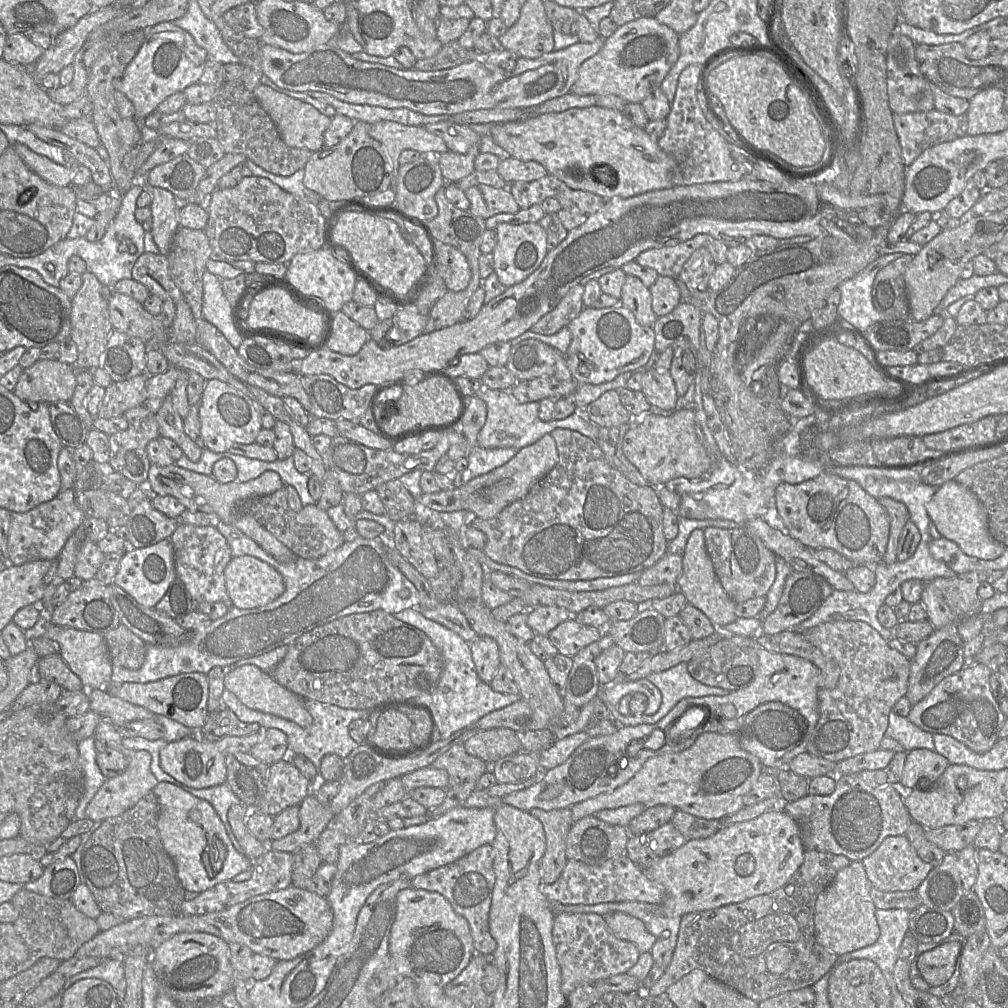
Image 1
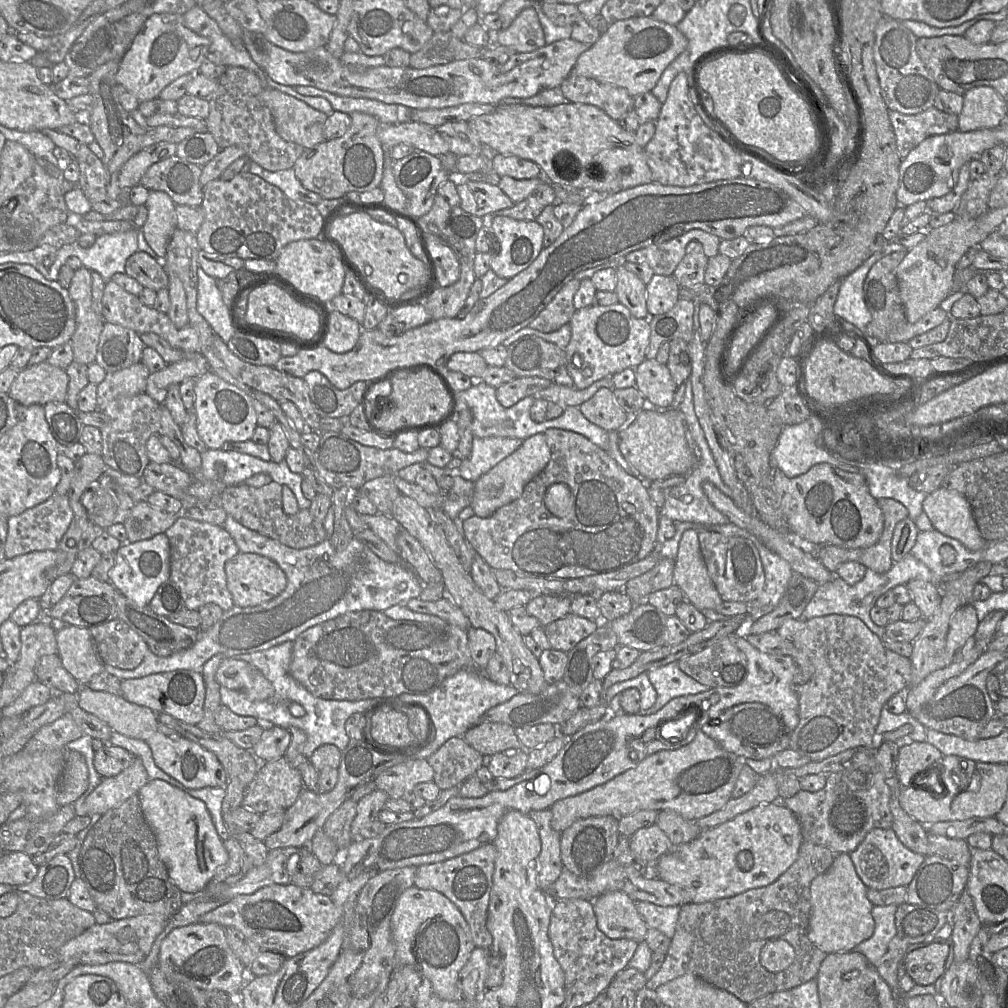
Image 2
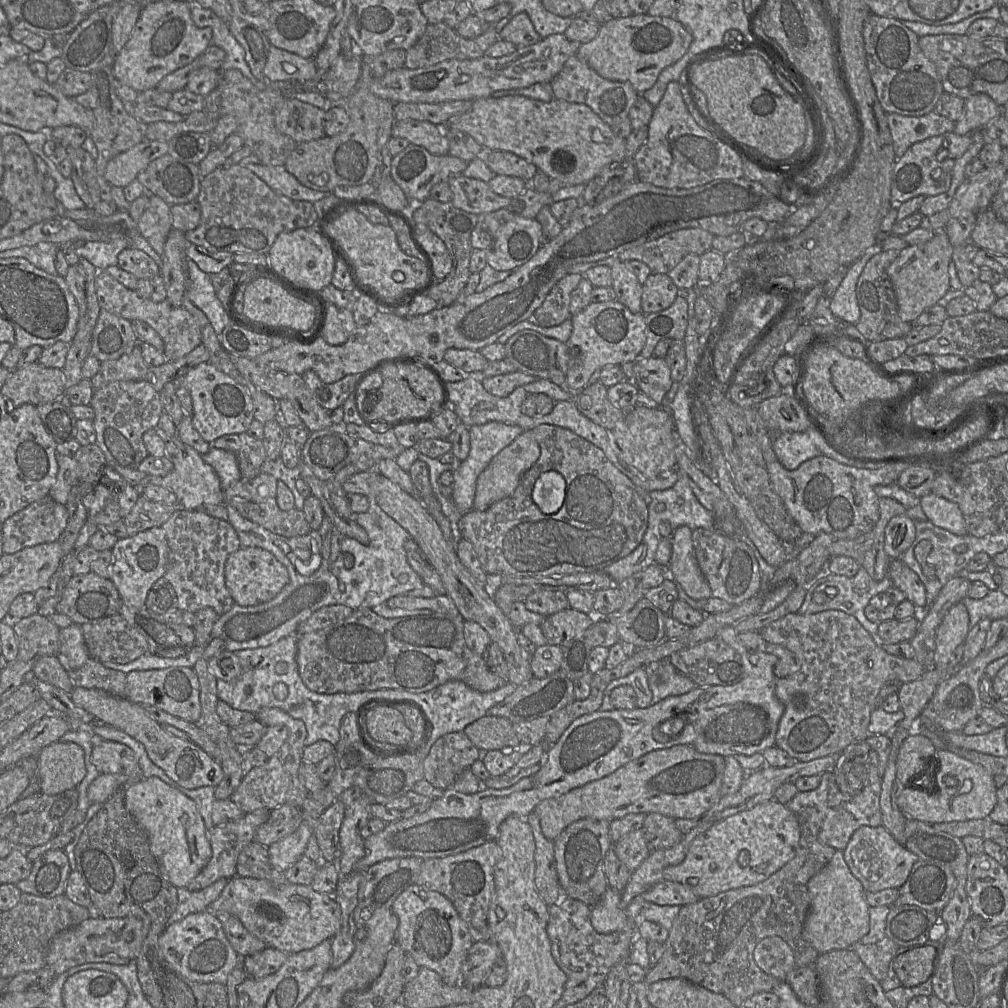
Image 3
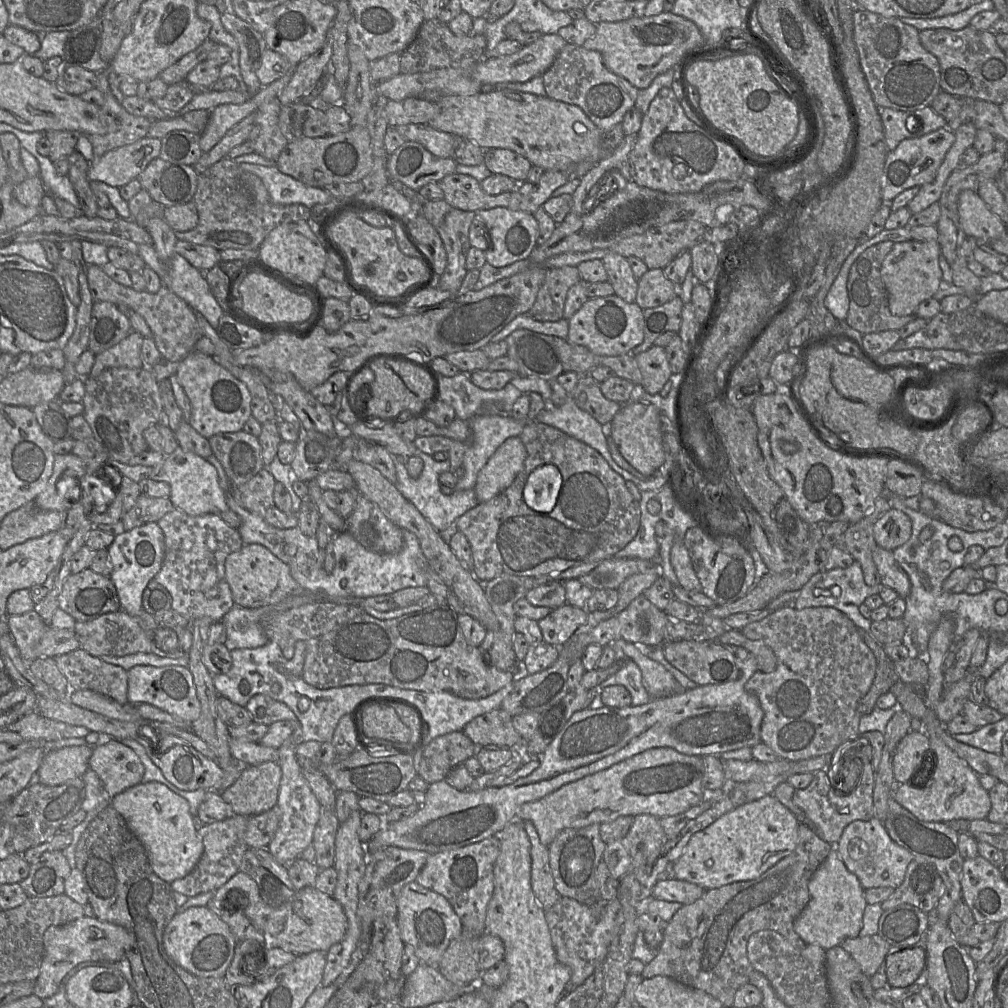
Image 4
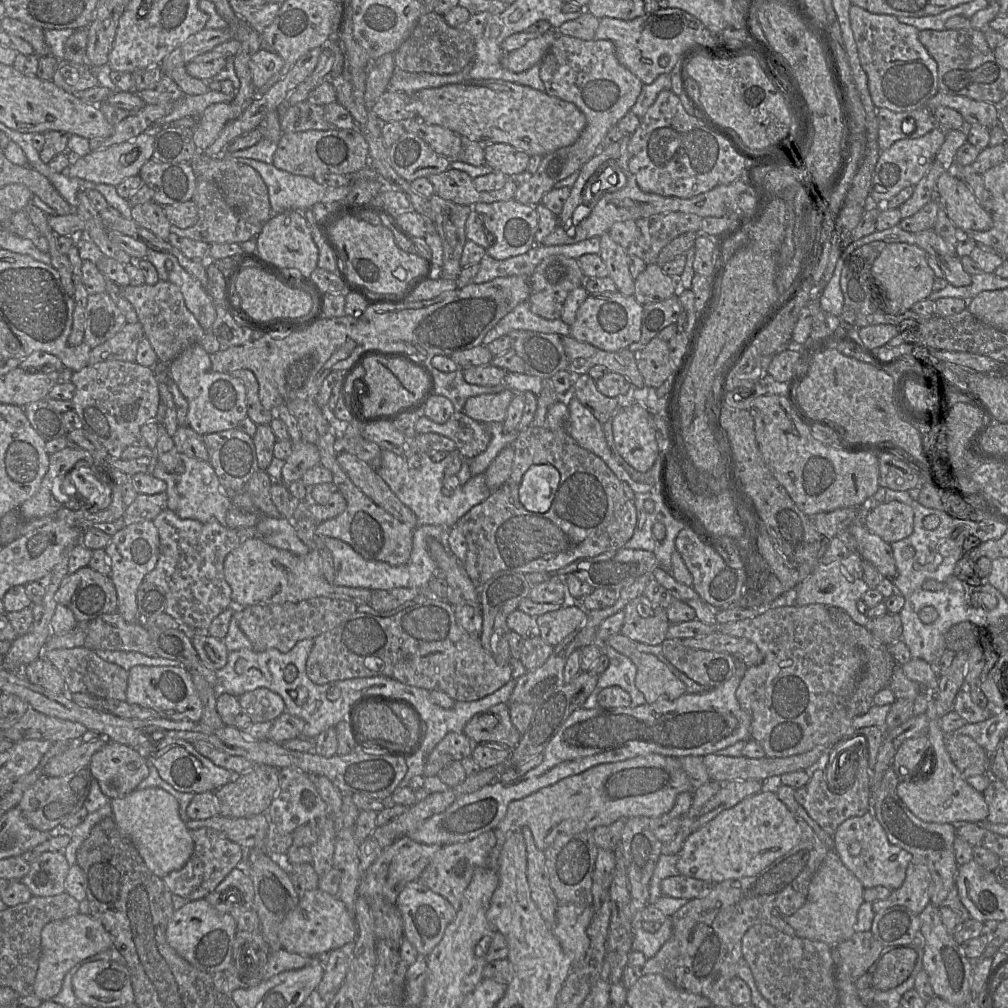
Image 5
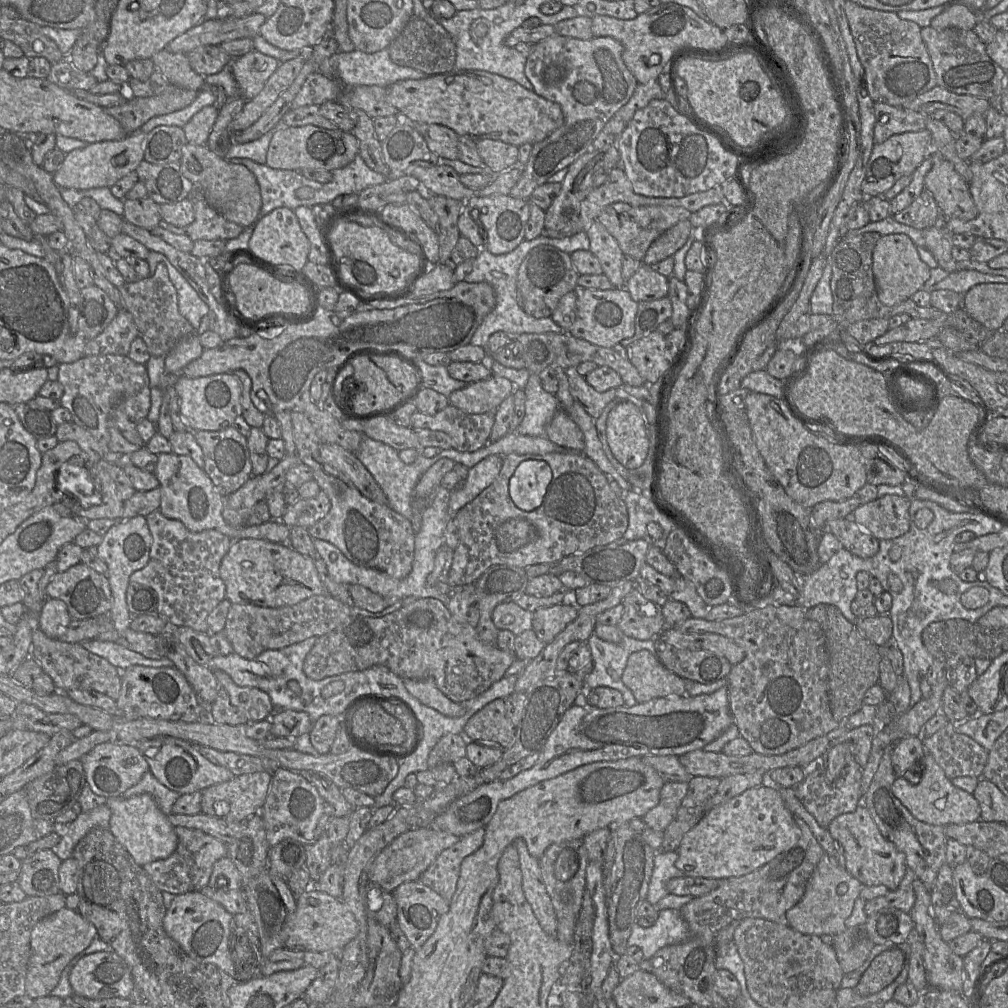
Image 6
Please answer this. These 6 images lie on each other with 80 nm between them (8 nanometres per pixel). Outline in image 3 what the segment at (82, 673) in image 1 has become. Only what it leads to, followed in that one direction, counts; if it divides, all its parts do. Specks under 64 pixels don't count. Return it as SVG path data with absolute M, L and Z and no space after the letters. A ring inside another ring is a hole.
M72 624L59 631L60 652L59 658L66 671L79 669L90 658L81 625Z

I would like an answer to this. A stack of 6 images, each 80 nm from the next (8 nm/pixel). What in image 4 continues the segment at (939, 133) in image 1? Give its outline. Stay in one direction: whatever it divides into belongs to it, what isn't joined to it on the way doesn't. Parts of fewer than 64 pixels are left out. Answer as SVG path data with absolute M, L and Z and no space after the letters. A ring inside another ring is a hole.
M930 106L910 112L891 108L879 108L879 111L889 151L905 139L918 138L948 127L946 119Z

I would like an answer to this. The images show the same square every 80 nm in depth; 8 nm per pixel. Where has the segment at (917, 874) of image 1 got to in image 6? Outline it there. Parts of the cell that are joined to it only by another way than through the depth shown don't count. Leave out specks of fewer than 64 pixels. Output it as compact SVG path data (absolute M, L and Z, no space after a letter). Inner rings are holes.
M863 804L854 812L841 814L833 819L828 831L841 850L843 867L862 885L884 885L891 891L898 888L907 870L905 854L883 837Z

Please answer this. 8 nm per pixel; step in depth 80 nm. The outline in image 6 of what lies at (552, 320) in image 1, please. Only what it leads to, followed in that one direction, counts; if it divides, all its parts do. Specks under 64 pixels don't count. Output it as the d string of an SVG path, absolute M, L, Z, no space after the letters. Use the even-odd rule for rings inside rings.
M547 244L533 248L522 261L517 275L517 288L524 299L524 311L535 318L551 317L561 298L576 289L578 277L568 253Z

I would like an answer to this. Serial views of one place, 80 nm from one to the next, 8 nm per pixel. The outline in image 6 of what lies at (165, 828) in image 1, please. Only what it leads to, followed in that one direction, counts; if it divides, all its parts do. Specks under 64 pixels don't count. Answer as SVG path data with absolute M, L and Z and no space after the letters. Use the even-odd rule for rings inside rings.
M150 794L130 798L109 797L106 805L111 811L109 830L139 866L166 859L176 850L178 838L175 827Z

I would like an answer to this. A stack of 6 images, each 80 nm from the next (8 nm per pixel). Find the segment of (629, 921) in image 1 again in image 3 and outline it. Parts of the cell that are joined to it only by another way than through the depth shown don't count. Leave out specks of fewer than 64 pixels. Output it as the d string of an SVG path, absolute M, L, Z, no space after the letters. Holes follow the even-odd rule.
M608 887L592 906L591 922L594 929L601 934L614 933L627 926L627 914L621 908L621 892Z

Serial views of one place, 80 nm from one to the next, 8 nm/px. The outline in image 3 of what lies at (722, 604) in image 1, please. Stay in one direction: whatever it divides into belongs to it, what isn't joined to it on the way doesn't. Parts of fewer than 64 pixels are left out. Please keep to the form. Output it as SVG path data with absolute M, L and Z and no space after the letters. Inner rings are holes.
M680 526L674 531L669 569L673 580L682 586L686 594L691 599L700 601L711 598L712 592L698 565L692 532L687 526Z

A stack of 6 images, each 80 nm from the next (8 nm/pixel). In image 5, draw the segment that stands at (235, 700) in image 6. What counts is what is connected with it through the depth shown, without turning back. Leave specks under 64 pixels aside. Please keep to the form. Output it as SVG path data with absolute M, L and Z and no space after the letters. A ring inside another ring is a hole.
M266 688L245 692L237 700L252 723L273 722L286 710L282 697Z

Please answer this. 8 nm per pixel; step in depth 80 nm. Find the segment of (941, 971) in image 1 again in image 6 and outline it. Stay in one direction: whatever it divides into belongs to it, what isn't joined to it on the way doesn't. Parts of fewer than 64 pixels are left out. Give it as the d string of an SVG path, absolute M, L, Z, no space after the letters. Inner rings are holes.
M893 948L877 955L862 974L854 990L860 996L873 995L889 986L900 974L905 953Z

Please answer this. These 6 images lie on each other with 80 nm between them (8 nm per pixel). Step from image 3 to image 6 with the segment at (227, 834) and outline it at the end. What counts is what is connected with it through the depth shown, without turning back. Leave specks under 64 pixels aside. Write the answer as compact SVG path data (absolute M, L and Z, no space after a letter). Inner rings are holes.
M184 827L174 829L178 838L176 850L166 859L145 864L143 869L162 892L179 895L201 891L209 883L215 862L227 856L227 845L198 829Z

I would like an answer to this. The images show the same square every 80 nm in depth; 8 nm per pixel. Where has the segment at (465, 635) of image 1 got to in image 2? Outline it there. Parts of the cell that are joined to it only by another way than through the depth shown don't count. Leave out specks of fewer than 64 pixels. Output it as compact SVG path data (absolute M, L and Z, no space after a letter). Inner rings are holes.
M447 596L438 601L422 601L419 598L413 598L407 602L406 607L417 613L437 616L464 631L471 627L467 617Z

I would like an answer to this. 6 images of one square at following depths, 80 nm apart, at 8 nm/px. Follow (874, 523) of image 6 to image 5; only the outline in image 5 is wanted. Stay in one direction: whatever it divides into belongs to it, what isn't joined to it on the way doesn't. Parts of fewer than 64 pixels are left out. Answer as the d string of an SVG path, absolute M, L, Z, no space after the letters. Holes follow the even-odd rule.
M899 501L879 503L863 513L863 525L884 542L892 544L912 533L913 511Z

